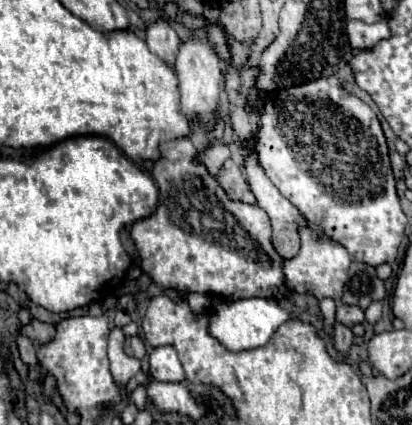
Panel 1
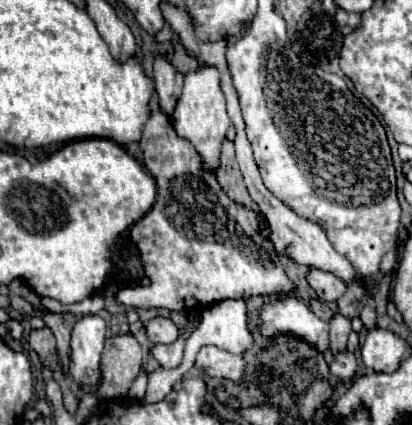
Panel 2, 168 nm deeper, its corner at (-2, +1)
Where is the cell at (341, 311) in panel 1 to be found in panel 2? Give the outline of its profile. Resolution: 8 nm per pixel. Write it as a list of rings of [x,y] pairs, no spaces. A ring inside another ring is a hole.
[[[337,313],[331,319],[329,325],[331,325],[331,343],[329,343],[329,349],[335,355],[335,353],[341,353],[345,349],[345,345],[347,345],[347,335],[351,333],[351,321]]]

